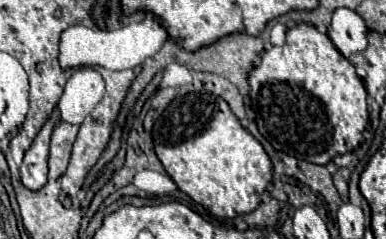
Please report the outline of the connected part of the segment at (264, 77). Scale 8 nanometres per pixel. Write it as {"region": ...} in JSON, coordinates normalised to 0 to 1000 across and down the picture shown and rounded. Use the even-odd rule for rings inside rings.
{"region":[[[775,100],[744,126],[744,176],[733,192],[707,192],[687,209],[666,276],[645,301],[650,360],[650,452],[661,460],[661,502],[671,552],[702,594],[723,636],[795,669],[806,686],[847,686],[873,644],[915,636],[940,569],[956,502],[951,460],[951,377],[940,335],[925,318],[920,276],[868,209],[858,159],[811,109]]]}

